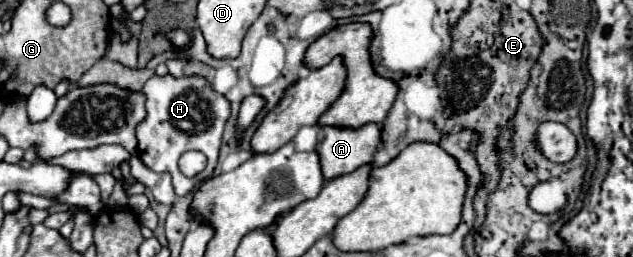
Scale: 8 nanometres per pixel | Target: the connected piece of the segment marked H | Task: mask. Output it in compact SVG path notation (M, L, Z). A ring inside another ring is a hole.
M153 75L143 85L141 93L147 97L147 117L135 127L139 159L155 173L169 173L177 195L193 193L195 187L213 175L217 165L223 127L229 119L229 101L223 95L213 93L203 77L175 79L171 75ZM185 151L201 151L207 157L207 167L195 177L185 177L177 167L177 161Z

